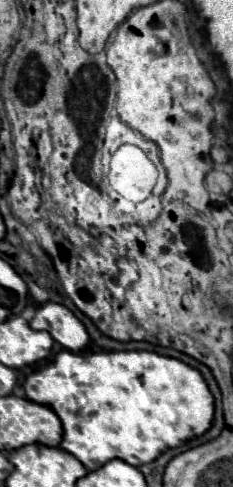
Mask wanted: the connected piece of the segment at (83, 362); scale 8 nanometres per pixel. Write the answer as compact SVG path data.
M64 349L44 369L26 377L24 393L28 401L46 405L60 417L64 429L60 449L74 455L88 471L96 471L112 459L122 459L134 467L150 463L164 449L178 447L186 439L206 433L214 417L214 397L208 391L200 371L178 359L162 357L154 351L78 355Z

